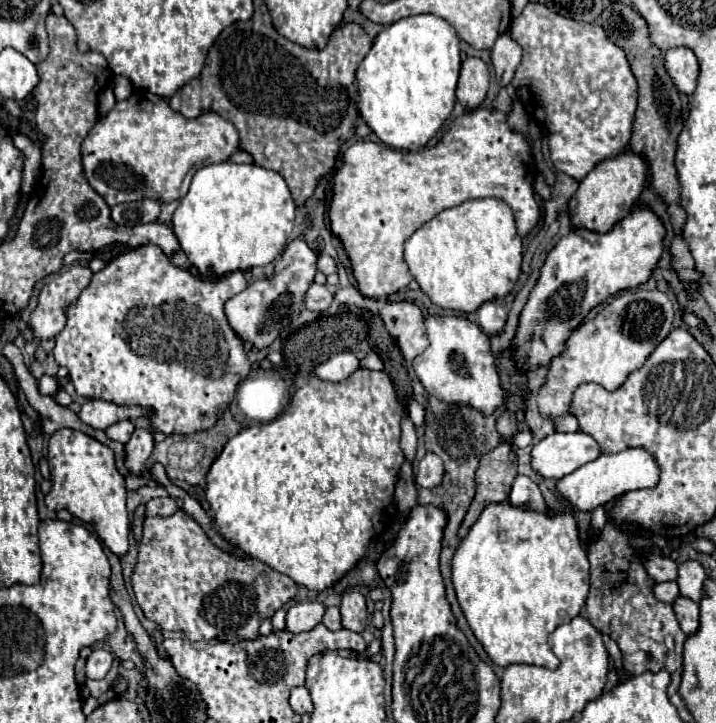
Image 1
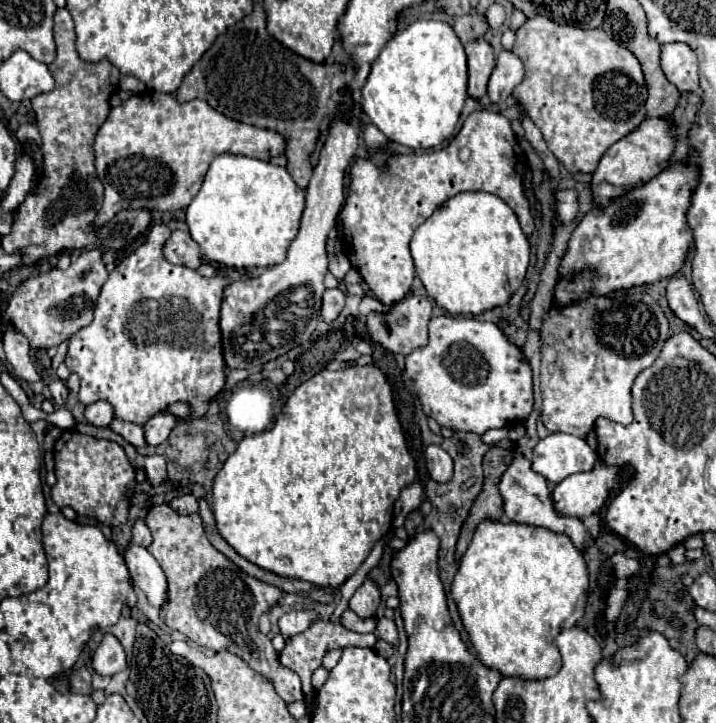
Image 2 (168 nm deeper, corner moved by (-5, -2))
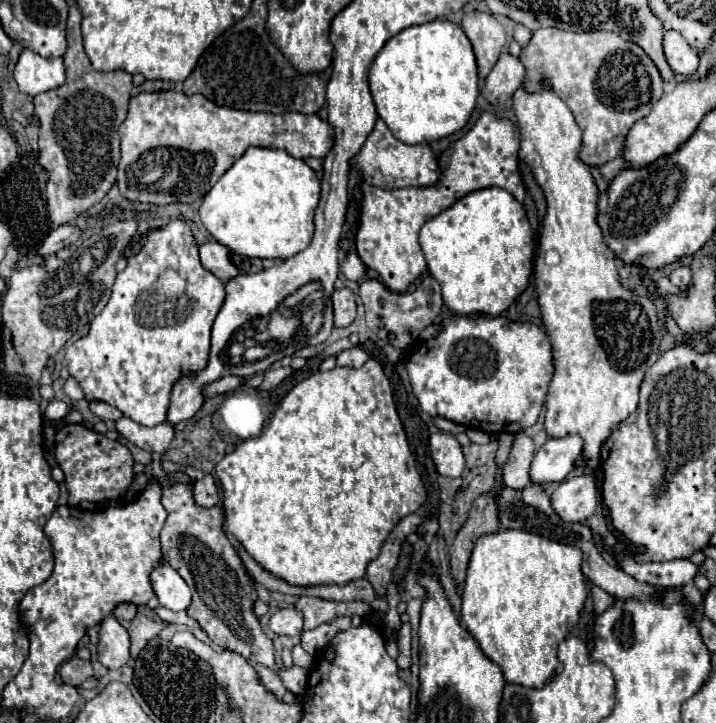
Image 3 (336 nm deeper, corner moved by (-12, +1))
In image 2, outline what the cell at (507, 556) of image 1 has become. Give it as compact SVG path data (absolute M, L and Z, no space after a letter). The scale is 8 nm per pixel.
M485 519L477 525L451 585L451 595L459 607L465 631L469 633L481 663L497 669L505 677L517 675L525 679L551 677L561 669L561 655L551 641L583 617L587 591L587 561L581 549L577 549L567 535L553 533L545 527L531 527L515 521L503 523L493 519Z

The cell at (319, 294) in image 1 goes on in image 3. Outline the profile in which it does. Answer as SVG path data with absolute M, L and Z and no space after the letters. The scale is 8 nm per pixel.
M342 288L332 294L332 304L334 304L334 326L336 328L350 326L356 318L356 296L348 288Z

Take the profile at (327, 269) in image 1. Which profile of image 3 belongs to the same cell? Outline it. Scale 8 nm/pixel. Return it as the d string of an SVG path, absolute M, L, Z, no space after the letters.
M350 252L346 256L346 260L342 262L342 266L340 266L340 272L344 274L346 280L356 280L358 282L358 280L364 278L366 266L364 266L364 262L360 260L360 256L356 252Z

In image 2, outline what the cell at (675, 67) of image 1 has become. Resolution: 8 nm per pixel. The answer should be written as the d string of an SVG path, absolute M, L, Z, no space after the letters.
M671 43L661 47L661 69L669 83L673 83L681 93L699 91L699 63L685 43Z

